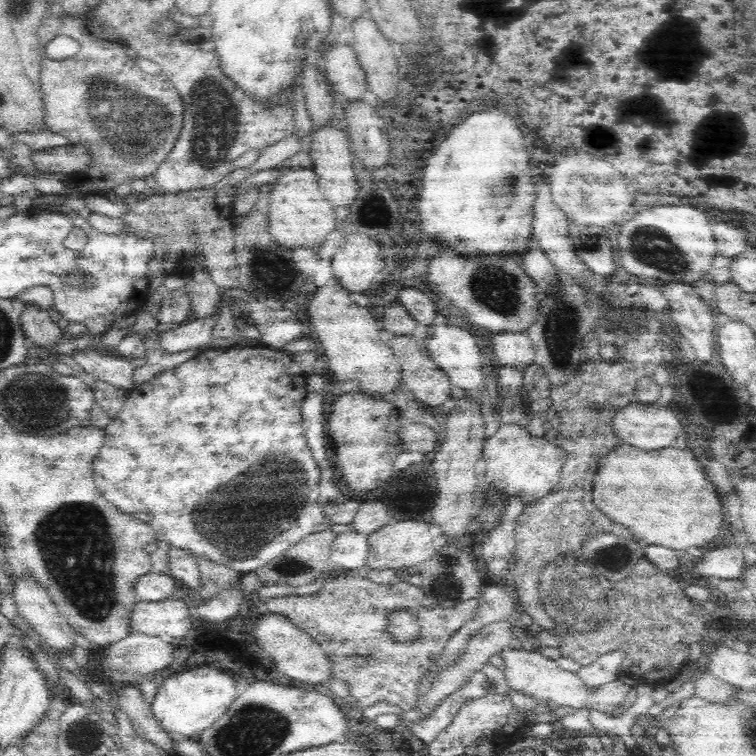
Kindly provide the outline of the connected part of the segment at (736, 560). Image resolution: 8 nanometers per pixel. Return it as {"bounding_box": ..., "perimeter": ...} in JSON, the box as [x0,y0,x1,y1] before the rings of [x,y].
{"bounding_box":[695,544,746,580],"perimeter":[[[727,544],[723,548],[704,550],[700,562],[695,566],[696,572],[704,578],[715,576],[722,580],[730,580],[730,578],[740,578],[746,562],[741,546]]]}

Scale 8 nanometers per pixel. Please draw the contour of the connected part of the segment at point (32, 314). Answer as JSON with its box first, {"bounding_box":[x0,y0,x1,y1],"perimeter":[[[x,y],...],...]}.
{"bounding_box":[20,304,63,348],"perimeter":[[[26,304],[20,310],[20,324],[28,345],[48,348],[63,340],[62,324],[51,322],[48,311],[33,304]]]}

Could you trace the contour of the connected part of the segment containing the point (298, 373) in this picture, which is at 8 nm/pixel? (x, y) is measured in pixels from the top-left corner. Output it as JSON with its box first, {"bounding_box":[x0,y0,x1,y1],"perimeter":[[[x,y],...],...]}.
{"bounding_box":[93,345,332,574],"perimeter":[[[214,345],[213,348],[201,351],[192,360],[159,374],[149,383],[136,384],[128,392],[118,417],[111,419],[110,424],[104,429],[104,444],[93,462],[93,481],[96,482],[98,492],[102,492],[102,496],[110,504],[114,504],[120,512],[126,512],[149,524],[159,542],[166,542],[172,548],[190,552],[197,559],[203,556],[210,562],[228,566],[241,574],[262,568],[271,560],[282,556],[305,536],[328,529],[328,526],[332,525],[332,522],[324,516],[322,506],[318,504],[318,480],[321,472],[302,430],[301,402],[308,391],[305,388],[305,377],[306,374],[302,372],[298,363],[294,362],[292,355],[282,349],[263,345],[254,347],[235,345],[232,348],[218,348]]]}

